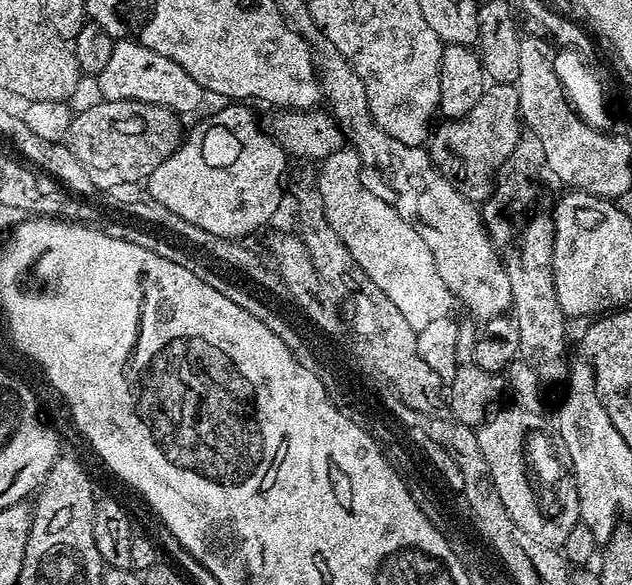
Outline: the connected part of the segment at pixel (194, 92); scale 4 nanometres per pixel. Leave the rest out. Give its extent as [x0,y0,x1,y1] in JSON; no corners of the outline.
[97,40,205,112]

